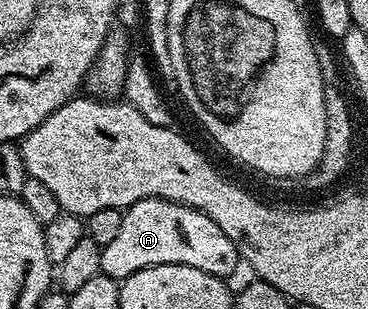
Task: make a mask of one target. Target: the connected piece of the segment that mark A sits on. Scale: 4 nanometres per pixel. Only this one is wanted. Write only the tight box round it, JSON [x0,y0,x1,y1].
[101,197,241,279]

